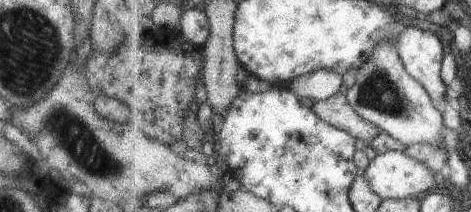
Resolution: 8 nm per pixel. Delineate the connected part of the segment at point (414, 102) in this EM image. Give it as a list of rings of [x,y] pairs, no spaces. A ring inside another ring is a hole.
[[[394,40],[381,43],[373,58],[357,72],[357,80],[347,94],[358,113],[382,131],[409,144],[431,143],[446,147],[443,128],[446,120],[431,93],[407,70],[399,46]]]

